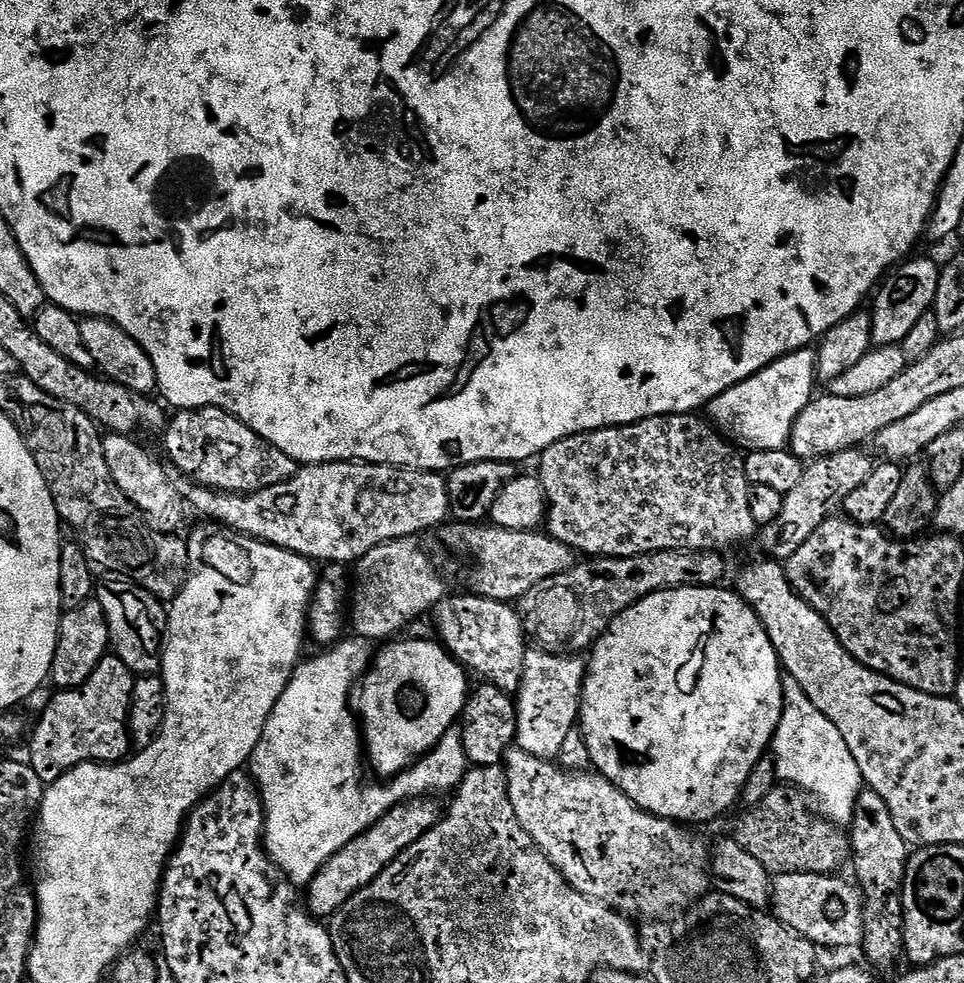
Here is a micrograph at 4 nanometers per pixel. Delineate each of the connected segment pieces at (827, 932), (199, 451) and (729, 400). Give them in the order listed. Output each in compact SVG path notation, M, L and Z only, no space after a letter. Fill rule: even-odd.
M782 872L775 877L772 889L771 903L776 906L775 918L787 929L792 929L795 935L815 944L817 949L824 948L854 948L861 947L866 935L864 914L865 899L856 882L835 880L835 875L816 875L808 872Z
M194 408L180 410L175 413L176 417L169 419L166 431L163 433L164 448L172 459L171 467L189 476L188 480L195 482L196 479L206 480L206 470L214 470L220 478L226 478L228 482L250 482L252 478L268 476L272 482L286 483L291 476L295 476L298 465L290 459L282 450L266 443L261 436L254 434L238 418L234 418L228 412L220 408ZM214 458L216 468L210 464Z
M811 347L799 348L787 356L779 356L762 371L755 372L742 383L726 389L707 405L706 412L709 412L707 415L711 423L729 441L737 445L740 443L748 452L781 451L789 443L795 420L814 399L812 387L818 384L816 357L817 353Z

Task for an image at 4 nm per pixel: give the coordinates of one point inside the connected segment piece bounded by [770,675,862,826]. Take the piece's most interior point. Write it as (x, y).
(809, 753)

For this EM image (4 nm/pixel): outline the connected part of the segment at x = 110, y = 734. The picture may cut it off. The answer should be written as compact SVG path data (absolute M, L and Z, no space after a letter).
M106 654L98 662L94 674L77 688L57 691L56 697L44 708L36 729L31 729L32 745L27 759L34 774L45 785L55 782L64 772L80 764L116 762L121 759L124 747L129 747L130 732L126 727L132 705L132 691L137 677L114 654Z

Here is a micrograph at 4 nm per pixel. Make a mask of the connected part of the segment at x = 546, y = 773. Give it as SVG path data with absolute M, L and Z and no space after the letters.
M519 746L509 748L508 753L502 761L503 767L508 773L508 794L510 796L510 806L514 806L514 814L522 826L522 830L537 845L540 852L544 855L545 861L555 871L562 874L562 878L574 888L578 893L585 895L586 898L594 899L598 903L604 904L613 911L620 913L627 918L637 918L641 916L644 920L664 920L667 916L672 916L675 912L680 912L683 908L691 909L697 901L703 899L710 891L708 876L710 880L710 848L706 846L692 832L687 832L687 827L681 826L674 820L663 820L660 816L654 816L651 812L643 812L637 808L619 788L615 788L608 779L597 774L595 771L580 772L582 770L569 770L559 763L543 760L537 756L532 756L524 752Z

